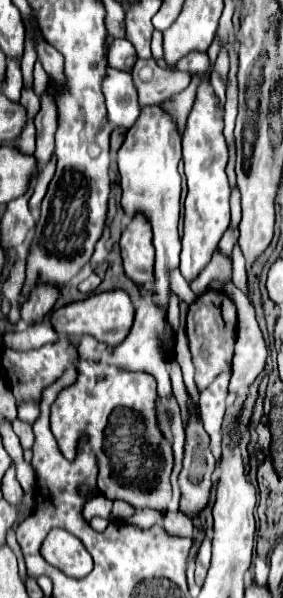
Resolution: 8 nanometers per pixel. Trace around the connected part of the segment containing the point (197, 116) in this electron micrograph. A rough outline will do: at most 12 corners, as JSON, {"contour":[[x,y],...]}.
{"contour":[[210,58],[182,132],[188,180],[180,272],[192,282],[230,224],[228,150]]}

